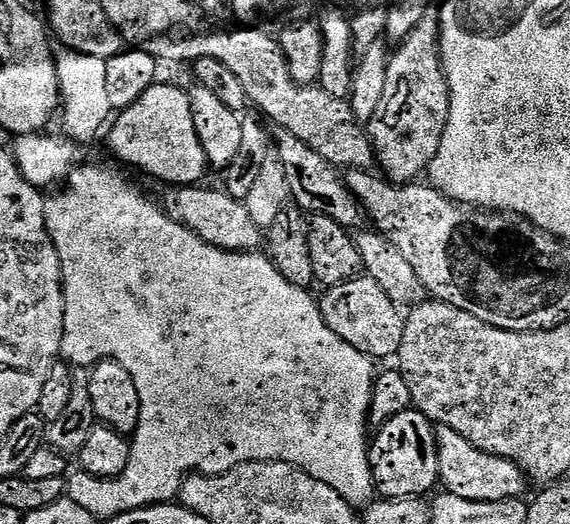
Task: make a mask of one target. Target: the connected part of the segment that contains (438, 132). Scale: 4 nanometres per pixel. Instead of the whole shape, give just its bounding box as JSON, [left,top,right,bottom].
[368,29,450,185]

